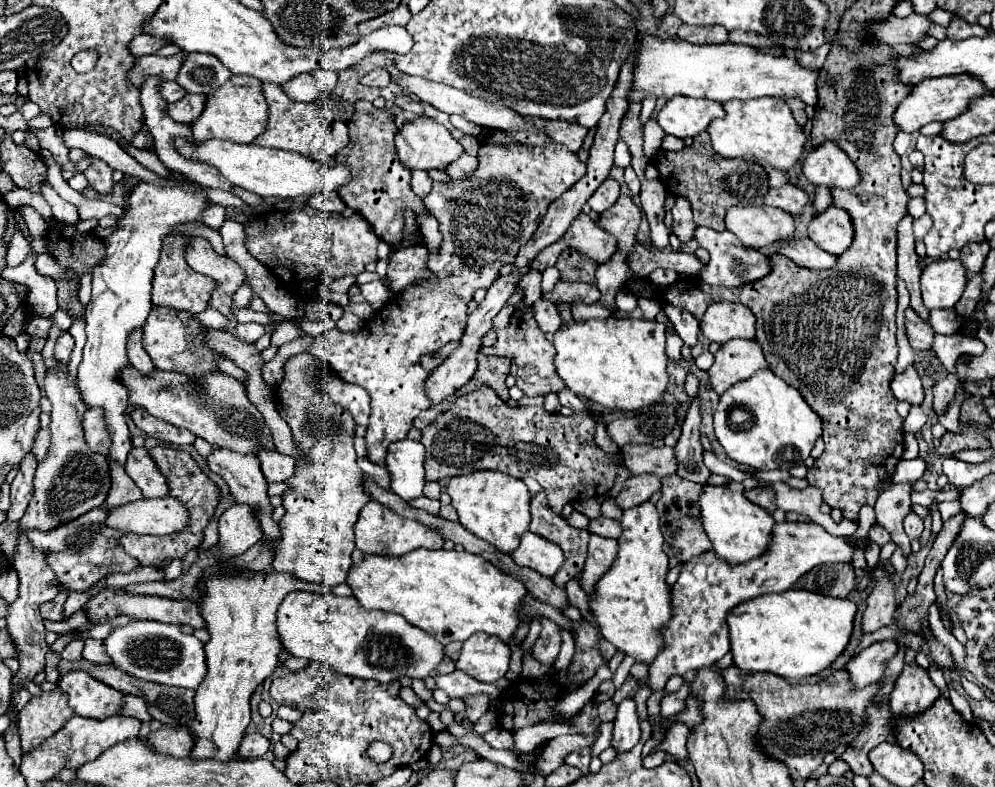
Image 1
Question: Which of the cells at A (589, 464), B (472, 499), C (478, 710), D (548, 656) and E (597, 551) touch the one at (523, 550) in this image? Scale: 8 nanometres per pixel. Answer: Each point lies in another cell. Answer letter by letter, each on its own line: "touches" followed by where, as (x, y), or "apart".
A: apart
B: touches (519, 541)
C: apart
D: apart
E: apart

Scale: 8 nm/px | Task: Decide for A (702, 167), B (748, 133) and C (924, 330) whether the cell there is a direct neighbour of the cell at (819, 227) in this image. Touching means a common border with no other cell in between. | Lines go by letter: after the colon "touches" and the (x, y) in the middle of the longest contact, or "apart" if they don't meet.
A: apart
B: apart
C: apart

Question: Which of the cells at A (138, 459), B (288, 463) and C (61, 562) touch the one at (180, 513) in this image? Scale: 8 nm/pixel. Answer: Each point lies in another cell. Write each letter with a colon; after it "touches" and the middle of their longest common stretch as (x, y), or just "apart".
A: touches (156, 496)
B: apart
C: touches (107, 524)

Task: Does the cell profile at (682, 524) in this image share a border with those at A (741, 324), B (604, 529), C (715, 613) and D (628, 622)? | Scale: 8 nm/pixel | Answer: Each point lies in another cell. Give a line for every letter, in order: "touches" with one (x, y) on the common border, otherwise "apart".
A: apart
B: apart
C: touches (696, 556)
D: touches (661, 532)

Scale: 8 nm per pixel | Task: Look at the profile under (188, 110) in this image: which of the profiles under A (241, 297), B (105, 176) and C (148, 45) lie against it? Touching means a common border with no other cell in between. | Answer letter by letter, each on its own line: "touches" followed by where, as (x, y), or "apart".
A: apart
B: apart
C: apart

